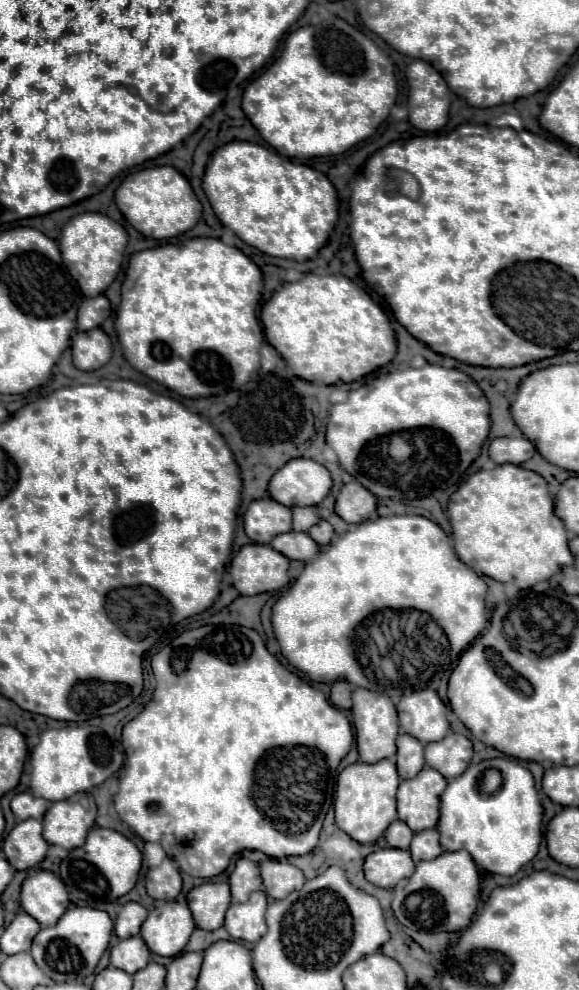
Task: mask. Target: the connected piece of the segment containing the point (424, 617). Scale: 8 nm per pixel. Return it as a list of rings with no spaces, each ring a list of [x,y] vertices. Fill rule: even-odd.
[[[394,515],[394,517],[378,517],[372,521],[364,521],[360,525],[356,525],[356,529],[344,533],[342,537],[334,539],[330,549],[322,551],[318,555],[318,559],[306,563],[302,575],[294,581],[294,585],[276,601],[276,605],[272,607],[272,627],[274,627],[274,635],[278,639],[280,651],[282,655],[288,659],[290,665],[294,665],[298,671],[306,673],[312,681],[318,683],[334,683],[334,681],[348,681],[356,687],[364,687],[370,691],[378,691],[378,693],[386,693],[388,697],[402,697],[404,691],[408,689],[422,689],[422,685],[426,685],[432,675],[436,671],[442,669],[450,669],[456,665],[458,655],[470,645],[470,641],[486,627],[486,583],[468,567],[464,565],[458,555],[454,553],[452,541],[450,537],[430,519],[420,517],[420,515]],[[388,655],[392,657],[396,671],[394,671],[394,687],[388,687],[388,677],[384,675],[380,661],[382,657]]]

